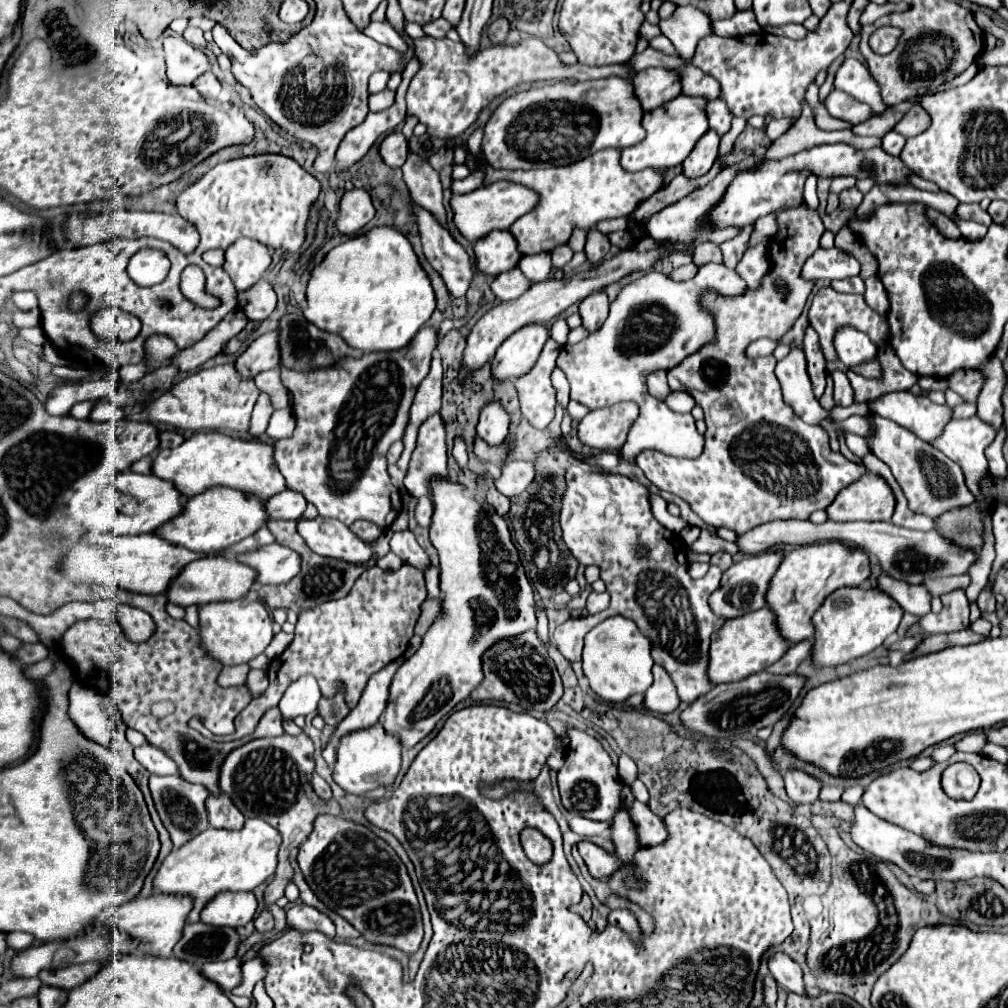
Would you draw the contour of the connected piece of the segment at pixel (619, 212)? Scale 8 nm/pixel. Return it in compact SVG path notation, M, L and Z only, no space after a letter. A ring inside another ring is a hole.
M464 143L466 151L466 167L470 173L482 171L484 183L492 185L496 181L512 181L532 189L538 195L538 205L522 215L516 223L512 223L510 233L516 237L520 255L536 255L540 251L554 251L556 247L568 243L574 229L592 229L602 219L624 217L636 209L640 201L646 201L654 195L662 185L662 175L654 169L644 169L638 173L628 173L620 167L620 149L604 149L594 153L582 161L562 167L548 167L548 169L494 169L484 155L472 155L468 145Z

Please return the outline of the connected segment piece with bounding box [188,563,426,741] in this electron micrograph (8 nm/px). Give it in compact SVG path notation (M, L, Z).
M404 563L398 571L382 571L376 565L372 569L366 569L346 597L326 601L312 609L302 609L298 613L294 641L280 657L270 661L268 667L270 685L262 697L250 701L236 715L234 735L224 735L224 737L212 735L198 719L190 719L188 727L196 729L198 733L202 733L212 741L242 739L256 729L260 717L268 709L276 707L288 685L302 675L314 675L326 699L336 695L336 679L344 679L346 705L354 709L370 675L380 671L386 663L404 655L404 651L408 649L408 643L414 635L416 619L420 615L420 603L424 599L426 599L424 575L416 573L412 565Z

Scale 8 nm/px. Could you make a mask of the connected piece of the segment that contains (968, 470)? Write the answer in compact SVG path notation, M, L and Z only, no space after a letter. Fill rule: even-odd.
M974 415L968 419L952 419L946 425L944 433L932 443L936 449L940 449L946 457L950 457L954 463L958 463L962 467L964 477L966 477L966 485L978 497L978 501L982 499L982 495L978 491L978 481L988 471L988 461L984 457L984 449L994 441L994 437L996 437L996 429L990 423L982 421L978 415Z

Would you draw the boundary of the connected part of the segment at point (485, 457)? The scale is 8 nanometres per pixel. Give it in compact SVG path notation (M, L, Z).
M476 439L476 445L474 445L474 453L482 459L482 461L488 461L488 463L494 463L498 467L502 467L502 459L506 455L506 447L504 445L498 445L498 447L490 447L490 445L484 445L484 441Z

